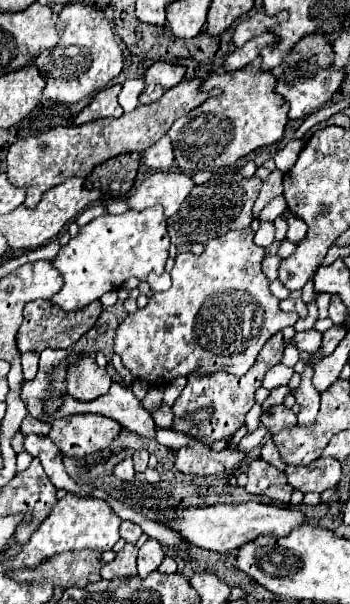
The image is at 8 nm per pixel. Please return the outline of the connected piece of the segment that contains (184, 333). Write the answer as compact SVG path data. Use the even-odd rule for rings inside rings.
M250 228L232 230L222 238L214 238L206 244L202 256L192 252L178 254L176 264L170 272L172 286L166 292L158 292L150 298L146 308L136 310L124 318L114 336L114 352L122 358L122 364L132 372L136 380L146 380L154 386L162 386L178 376L200 372L230 372L242 376L256 362L262 346L286 326L294 326L298 320L296 312L282 312L278 298L268 290L268 278L262 272L264 248L254 244L254 232Z

